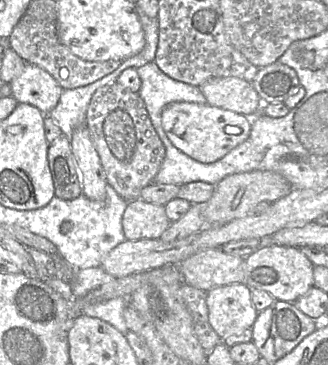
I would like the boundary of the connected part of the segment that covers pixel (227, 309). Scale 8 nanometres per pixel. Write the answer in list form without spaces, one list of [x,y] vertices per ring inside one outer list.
[[[245,283],[207,291],[206,303],[209,323],[222,340],[251,329],[258,315],[252,304],[251,289]]]

